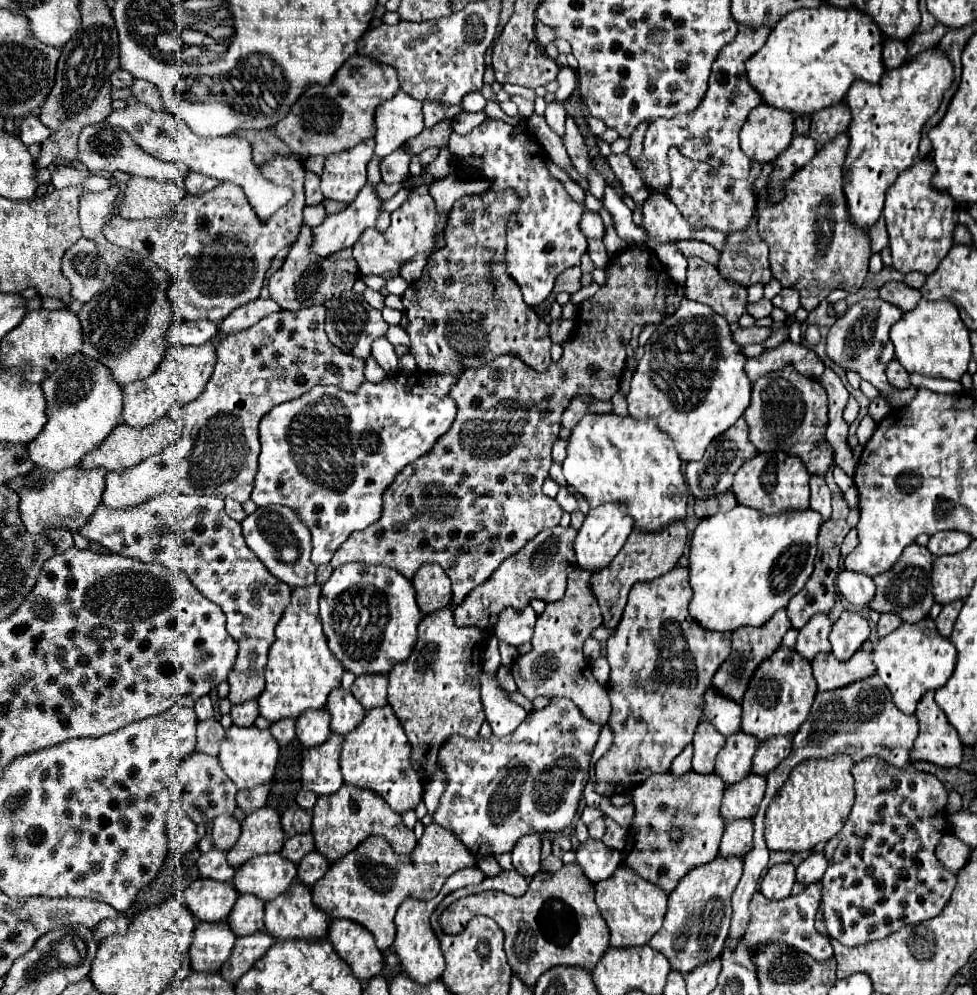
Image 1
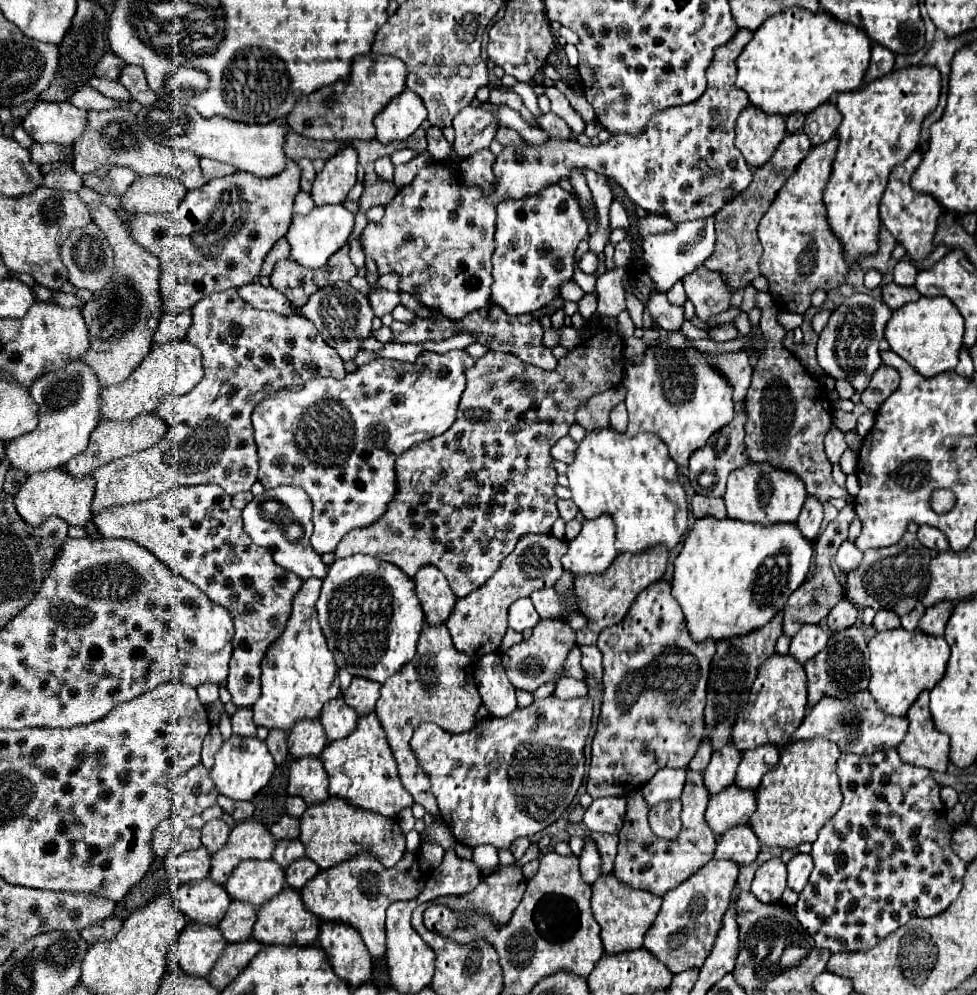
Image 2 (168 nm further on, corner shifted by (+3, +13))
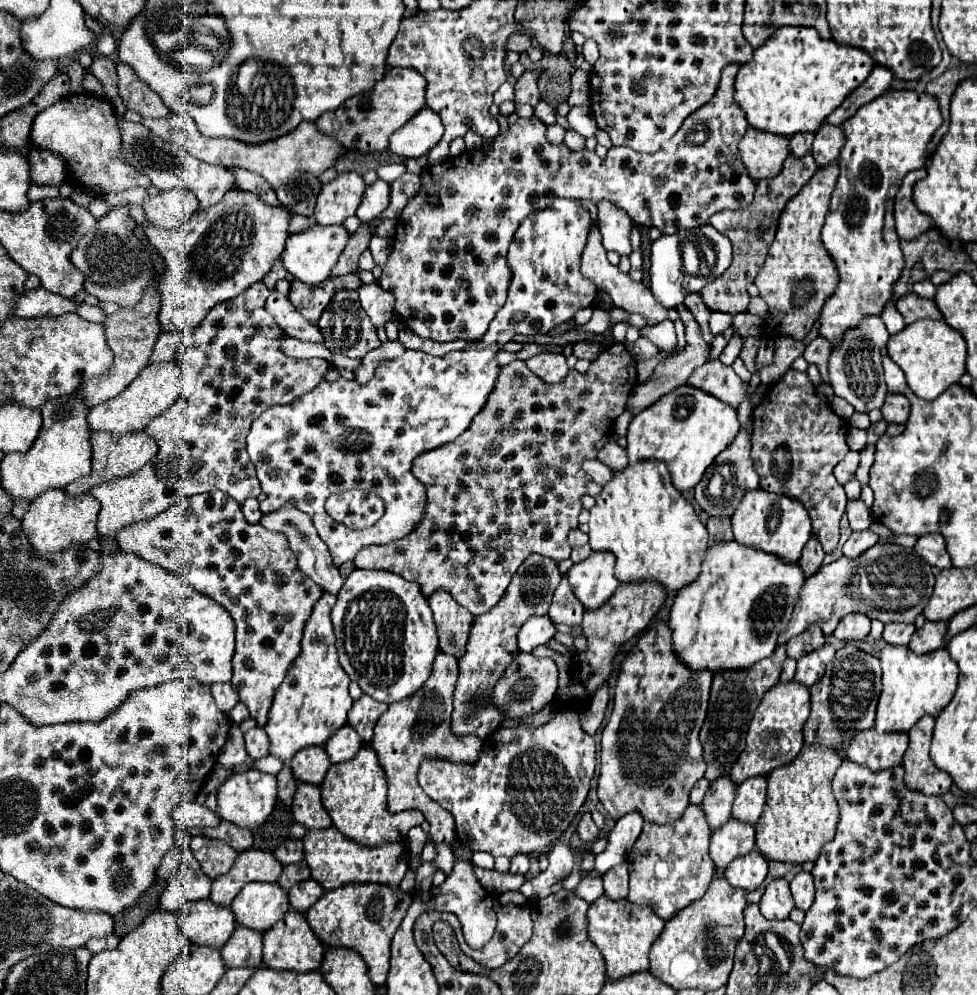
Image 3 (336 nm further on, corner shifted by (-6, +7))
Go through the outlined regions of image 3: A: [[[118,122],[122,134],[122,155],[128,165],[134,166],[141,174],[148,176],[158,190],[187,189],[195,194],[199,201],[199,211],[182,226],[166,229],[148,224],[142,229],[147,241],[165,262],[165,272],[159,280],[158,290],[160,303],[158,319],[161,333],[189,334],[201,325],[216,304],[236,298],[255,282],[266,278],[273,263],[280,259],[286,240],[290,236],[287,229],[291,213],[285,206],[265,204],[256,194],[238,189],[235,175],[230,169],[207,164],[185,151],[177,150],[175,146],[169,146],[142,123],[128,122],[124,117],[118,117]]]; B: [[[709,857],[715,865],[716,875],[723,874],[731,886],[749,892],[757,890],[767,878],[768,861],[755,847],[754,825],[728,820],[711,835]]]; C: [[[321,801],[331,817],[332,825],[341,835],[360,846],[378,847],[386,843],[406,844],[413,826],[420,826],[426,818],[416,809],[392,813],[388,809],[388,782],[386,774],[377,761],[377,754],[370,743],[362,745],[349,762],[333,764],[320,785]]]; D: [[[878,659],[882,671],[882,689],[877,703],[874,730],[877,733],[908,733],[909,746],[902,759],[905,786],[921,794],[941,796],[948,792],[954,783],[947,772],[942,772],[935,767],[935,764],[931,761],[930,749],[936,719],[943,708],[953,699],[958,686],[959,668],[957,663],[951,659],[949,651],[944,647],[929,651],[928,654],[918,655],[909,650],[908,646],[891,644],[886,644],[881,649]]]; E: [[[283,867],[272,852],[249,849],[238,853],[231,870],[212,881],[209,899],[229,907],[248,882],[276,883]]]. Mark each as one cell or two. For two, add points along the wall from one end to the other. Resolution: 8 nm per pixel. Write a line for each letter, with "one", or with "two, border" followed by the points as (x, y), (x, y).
A: two, border (237, 189), (231, 189), (218, 202), (200, 209)
B: two, border (755, 849), (753, 848), (744, 855), (732, 860), (726, 866), (723, 873)
C: one
D: two, border (935, 719), (931, 716), (924, 716), (908, 732)
E: one

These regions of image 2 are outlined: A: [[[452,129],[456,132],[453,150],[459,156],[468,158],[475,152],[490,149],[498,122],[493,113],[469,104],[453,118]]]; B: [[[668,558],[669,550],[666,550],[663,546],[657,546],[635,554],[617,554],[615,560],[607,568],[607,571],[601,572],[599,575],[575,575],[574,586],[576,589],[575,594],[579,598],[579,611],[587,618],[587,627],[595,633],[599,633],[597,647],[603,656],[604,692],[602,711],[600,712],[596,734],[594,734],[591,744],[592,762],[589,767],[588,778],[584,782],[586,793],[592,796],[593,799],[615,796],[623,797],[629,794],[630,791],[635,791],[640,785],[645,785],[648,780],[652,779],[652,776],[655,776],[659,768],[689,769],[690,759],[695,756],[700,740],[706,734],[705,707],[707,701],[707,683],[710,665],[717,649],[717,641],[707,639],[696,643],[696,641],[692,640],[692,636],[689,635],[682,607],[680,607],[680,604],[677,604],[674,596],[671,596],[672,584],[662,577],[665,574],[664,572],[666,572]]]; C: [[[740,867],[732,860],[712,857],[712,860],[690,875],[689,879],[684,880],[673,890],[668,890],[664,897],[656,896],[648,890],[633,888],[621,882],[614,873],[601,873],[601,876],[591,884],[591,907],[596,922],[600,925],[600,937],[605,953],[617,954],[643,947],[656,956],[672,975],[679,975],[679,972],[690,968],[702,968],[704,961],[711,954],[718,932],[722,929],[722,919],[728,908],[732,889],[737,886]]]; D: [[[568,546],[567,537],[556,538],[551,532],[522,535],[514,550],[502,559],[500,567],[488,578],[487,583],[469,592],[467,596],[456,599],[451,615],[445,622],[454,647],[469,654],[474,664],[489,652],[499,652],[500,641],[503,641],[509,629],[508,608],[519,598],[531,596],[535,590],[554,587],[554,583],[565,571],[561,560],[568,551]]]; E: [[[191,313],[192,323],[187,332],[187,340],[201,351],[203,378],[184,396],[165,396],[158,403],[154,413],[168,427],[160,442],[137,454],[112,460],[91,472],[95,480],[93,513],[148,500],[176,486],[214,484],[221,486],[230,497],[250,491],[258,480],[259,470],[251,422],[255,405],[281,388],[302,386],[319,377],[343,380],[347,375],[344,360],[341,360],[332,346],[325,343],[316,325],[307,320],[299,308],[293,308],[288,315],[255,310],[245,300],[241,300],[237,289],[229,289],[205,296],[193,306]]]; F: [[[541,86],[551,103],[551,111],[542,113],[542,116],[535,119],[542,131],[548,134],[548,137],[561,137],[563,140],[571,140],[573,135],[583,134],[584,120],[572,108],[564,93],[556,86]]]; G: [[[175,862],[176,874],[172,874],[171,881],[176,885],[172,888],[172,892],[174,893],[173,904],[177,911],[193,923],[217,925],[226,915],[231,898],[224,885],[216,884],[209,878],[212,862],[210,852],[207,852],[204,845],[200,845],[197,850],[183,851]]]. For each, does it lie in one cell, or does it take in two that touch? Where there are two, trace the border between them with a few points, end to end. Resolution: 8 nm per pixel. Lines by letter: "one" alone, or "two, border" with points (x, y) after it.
A: one
B: two, border (662, 578), (650, 583), (631, 602), (620, 621), (598, 632)
C: two, border (663, 897), (657, 914), (645, 932), (643, 946)
D: one
E: one
F: two, border (551, 111), (563, 119), (573, 134)
G: two, border (208, 877), (185, 881), (176, 885)

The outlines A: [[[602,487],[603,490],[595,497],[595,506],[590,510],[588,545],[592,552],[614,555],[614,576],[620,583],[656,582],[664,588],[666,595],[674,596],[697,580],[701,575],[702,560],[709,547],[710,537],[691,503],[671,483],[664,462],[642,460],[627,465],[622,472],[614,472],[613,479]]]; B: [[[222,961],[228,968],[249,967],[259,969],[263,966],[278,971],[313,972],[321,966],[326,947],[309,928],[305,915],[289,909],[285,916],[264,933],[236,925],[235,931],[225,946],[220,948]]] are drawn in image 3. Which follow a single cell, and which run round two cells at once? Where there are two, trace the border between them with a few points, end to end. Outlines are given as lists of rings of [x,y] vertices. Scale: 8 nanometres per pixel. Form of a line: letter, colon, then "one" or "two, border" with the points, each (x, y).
A: one
B: two, border (262, 933), (261, 958), (263, 965)

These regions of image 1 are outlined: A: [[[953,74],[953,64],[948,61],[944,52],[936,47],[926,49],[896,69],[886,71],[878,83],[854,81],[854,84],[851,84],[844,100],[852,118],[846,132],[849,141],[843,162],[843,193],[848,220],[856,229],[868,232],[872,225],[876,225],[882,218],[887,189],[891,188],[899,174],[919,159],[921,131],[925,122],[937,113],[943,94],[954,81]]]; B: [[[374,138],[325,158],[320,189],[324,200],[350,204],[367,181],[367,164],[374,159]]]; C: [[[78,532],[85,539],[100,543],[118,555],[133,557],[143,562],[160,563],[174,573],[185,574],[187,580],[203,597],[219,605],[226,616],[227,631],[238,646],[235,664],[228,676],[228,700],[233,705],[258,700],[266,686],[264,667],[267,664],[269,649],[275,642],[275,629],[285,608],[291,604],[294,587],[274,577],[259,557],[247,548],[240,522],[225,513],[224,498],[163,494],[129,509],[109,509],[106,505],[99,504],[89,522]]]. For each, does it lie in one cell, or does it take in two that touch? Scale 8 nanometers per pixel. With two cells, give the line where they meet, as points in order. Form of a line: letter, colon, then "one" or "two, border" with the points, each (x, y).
A: one
B: one
C: one

